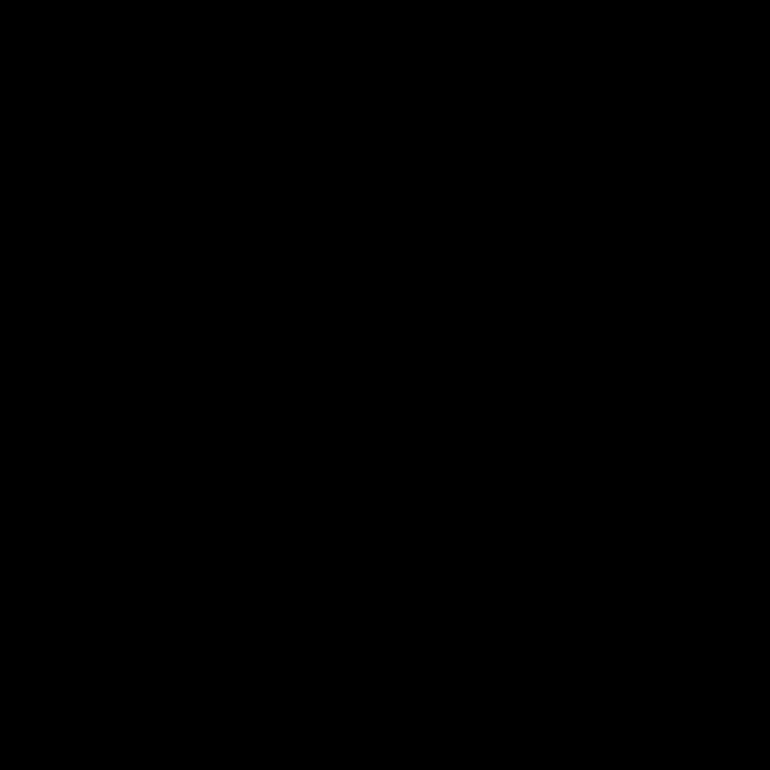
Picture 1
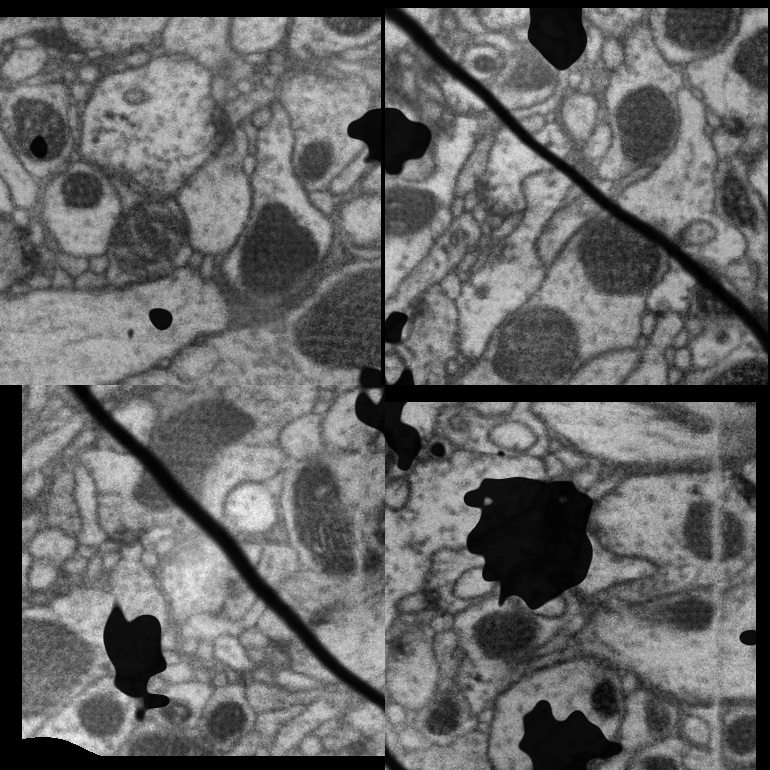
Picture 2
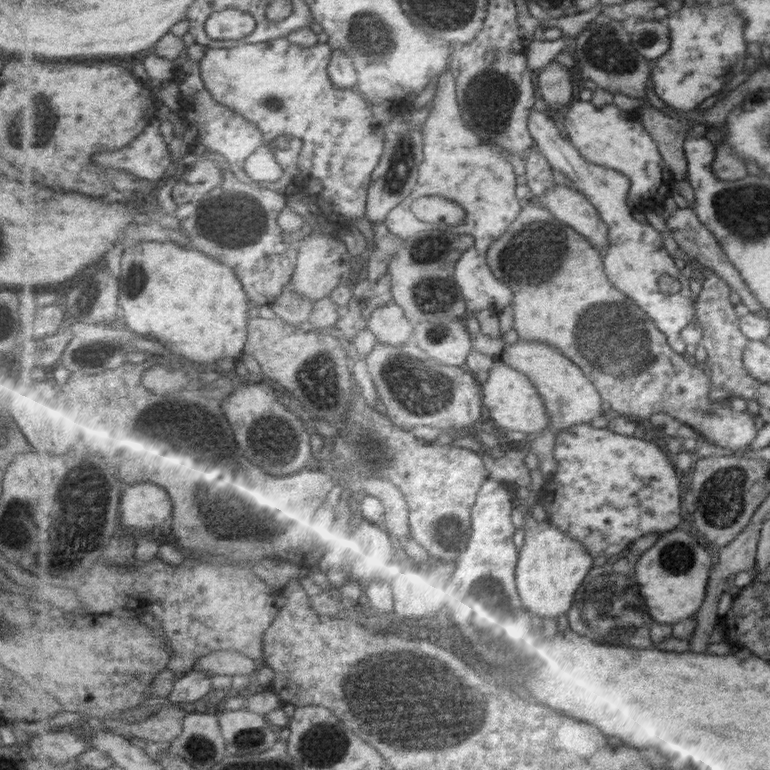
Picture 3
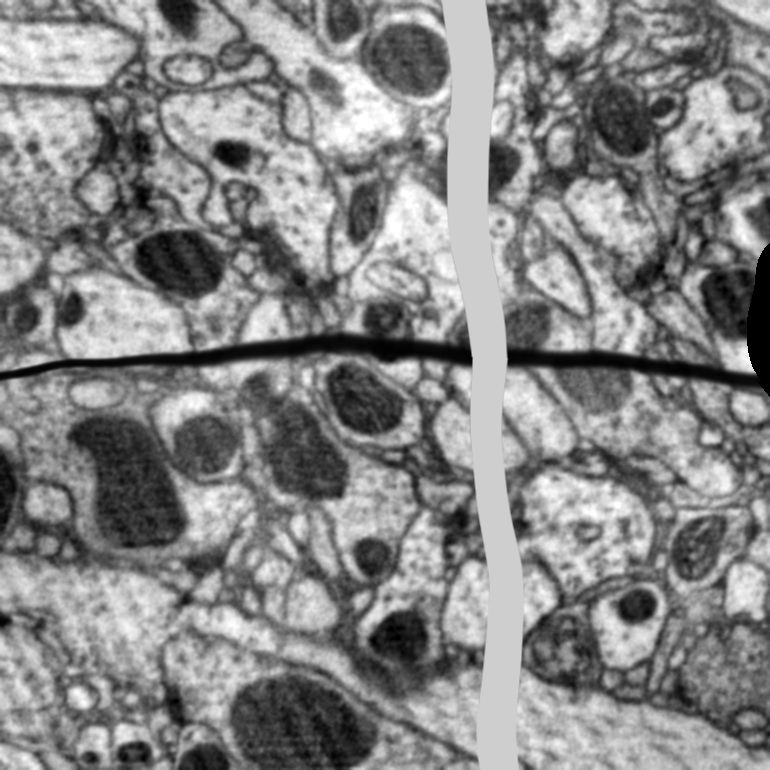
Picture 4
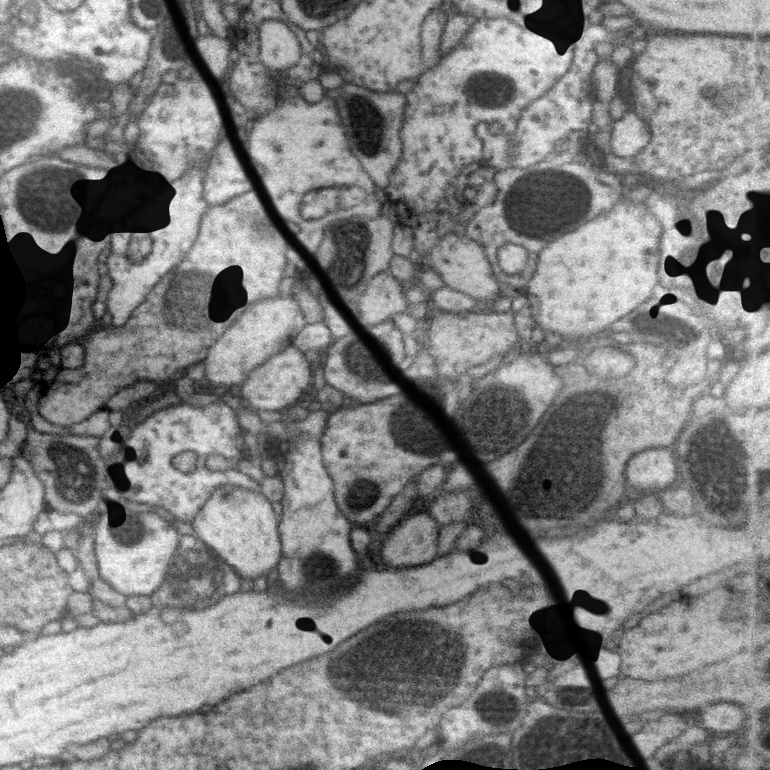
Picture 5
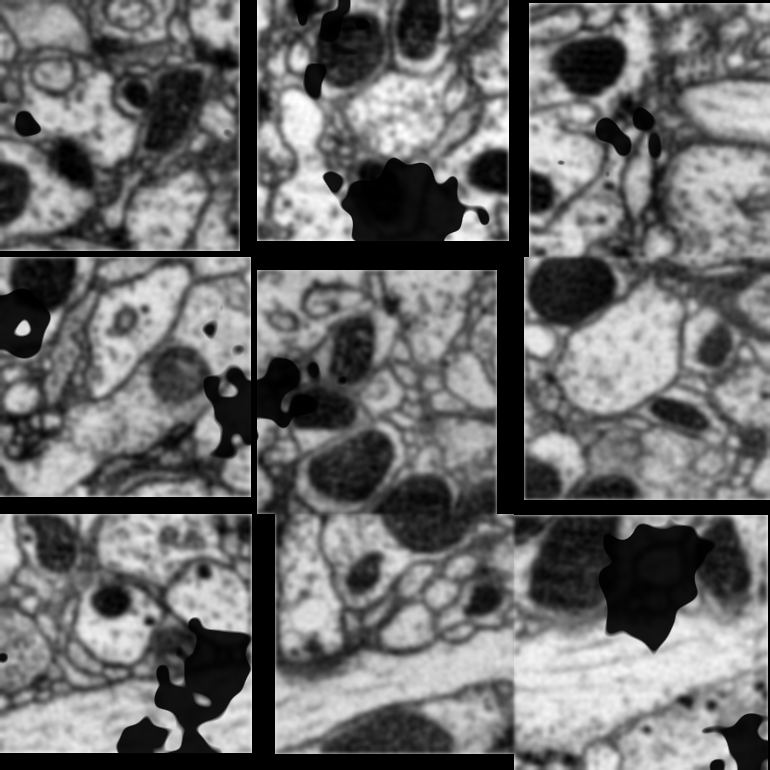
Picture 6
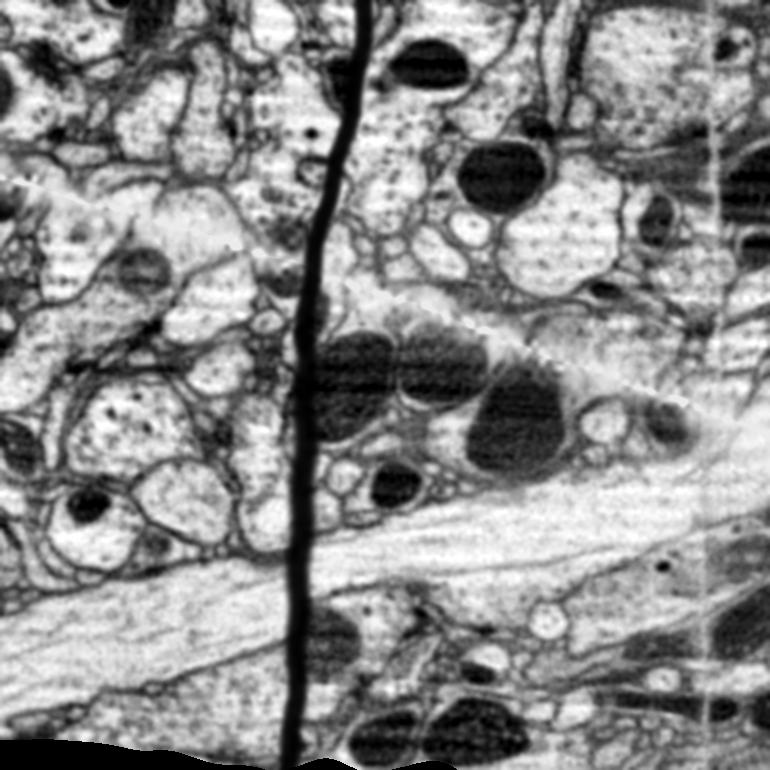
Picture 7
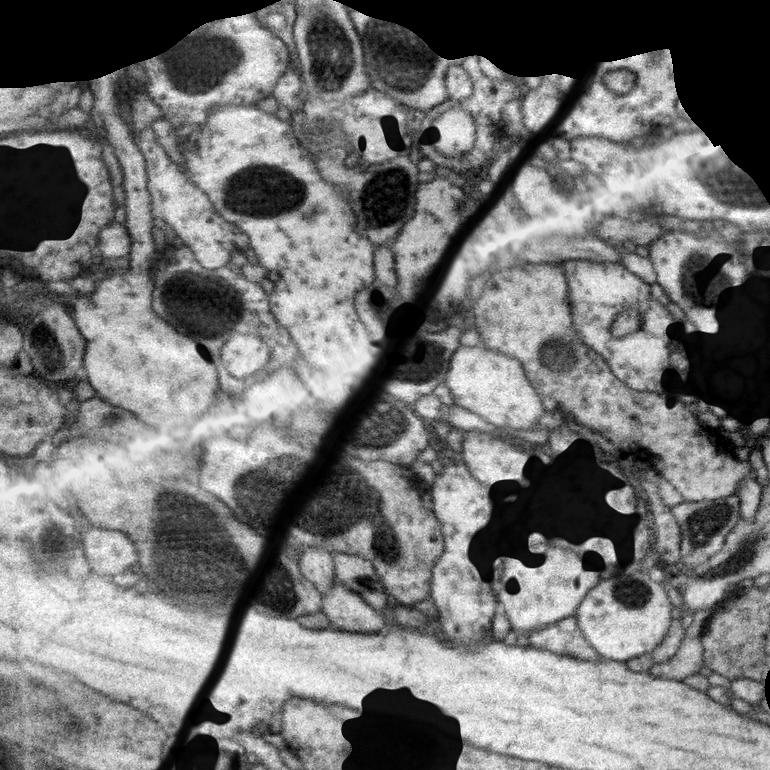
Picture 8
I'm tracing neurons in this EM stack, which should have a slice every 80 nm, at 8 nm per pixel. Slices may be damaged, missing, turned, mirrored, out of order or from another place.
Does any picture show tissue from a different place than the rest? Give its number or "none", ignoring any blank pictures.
none

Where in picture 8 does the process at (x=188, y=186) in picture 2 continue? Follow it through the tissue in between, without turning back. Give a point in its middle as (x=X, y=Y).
(x=542, y=585)

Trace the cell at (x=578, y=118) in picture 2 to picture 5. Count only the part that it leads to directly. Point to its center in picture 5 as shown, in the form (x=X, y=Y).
(x=211, y=52)

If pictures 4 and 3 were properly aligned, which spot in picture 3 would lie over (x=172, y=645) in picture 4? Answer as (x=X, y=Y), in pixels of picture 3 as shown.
(x=279, y=631)

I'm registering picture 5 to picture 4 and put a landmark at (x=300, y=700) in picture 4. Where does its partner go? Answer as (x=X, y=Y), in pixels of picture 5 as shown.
(x=403, y=636)

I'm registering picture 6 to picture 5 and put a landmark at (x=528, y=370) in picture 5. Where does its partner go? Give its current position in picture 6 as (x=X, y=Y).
(x=554, y=449)

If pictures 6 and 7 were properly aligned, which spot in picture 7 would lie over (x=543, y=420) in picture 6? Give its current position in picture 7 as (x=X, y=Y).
(x=481, y=312)

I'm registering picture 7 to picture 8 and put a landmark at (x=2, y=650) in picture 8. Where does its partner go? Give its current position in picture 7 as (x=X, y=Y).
(x=720, y=514)

